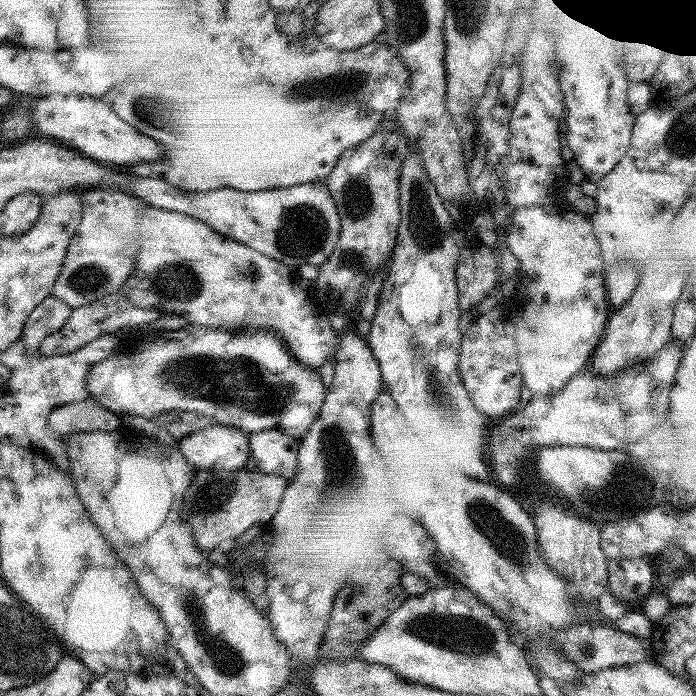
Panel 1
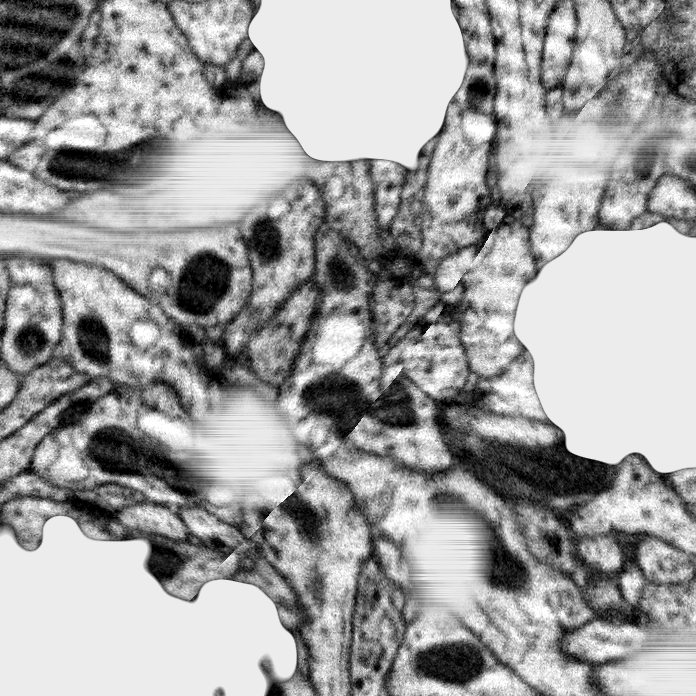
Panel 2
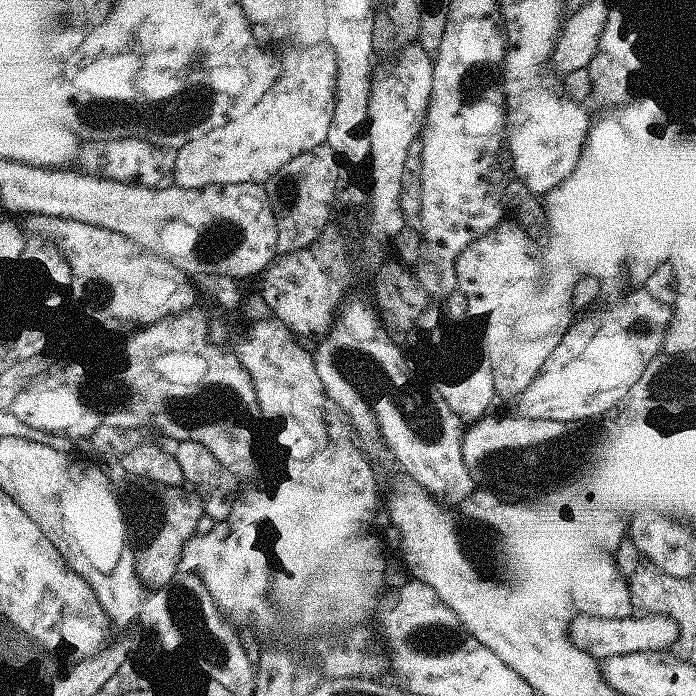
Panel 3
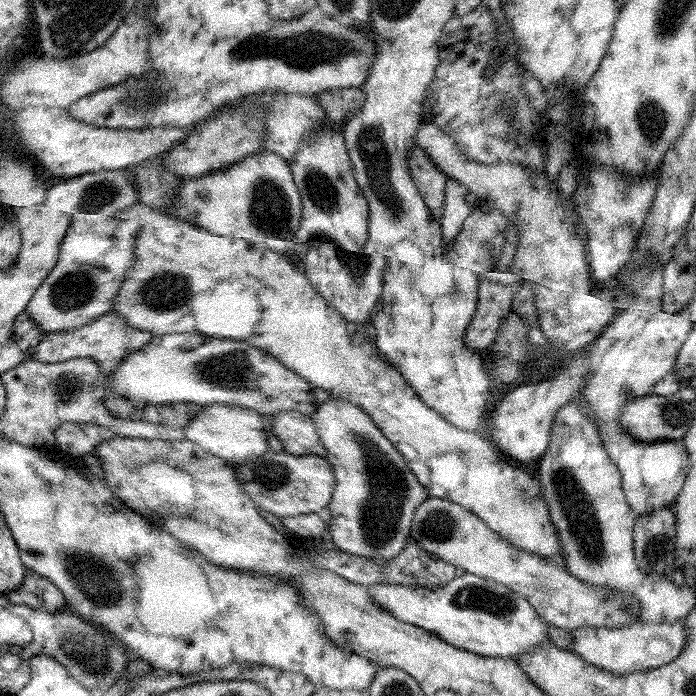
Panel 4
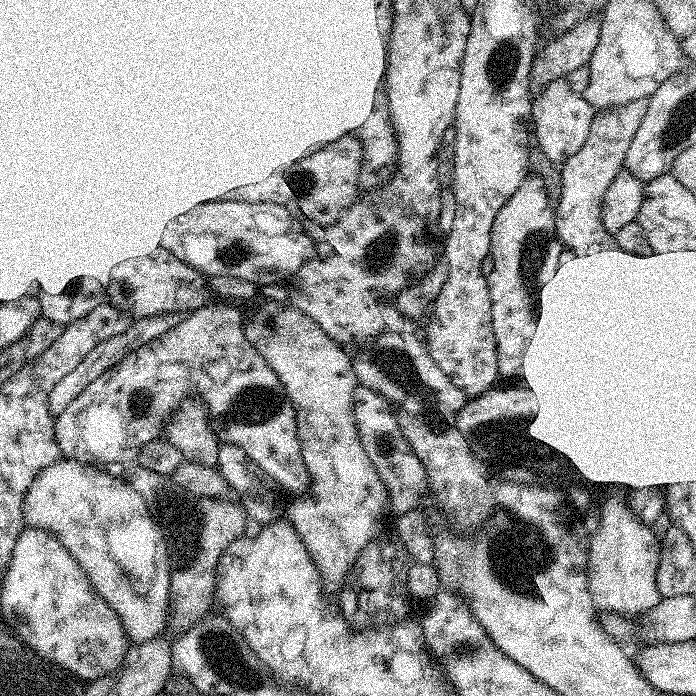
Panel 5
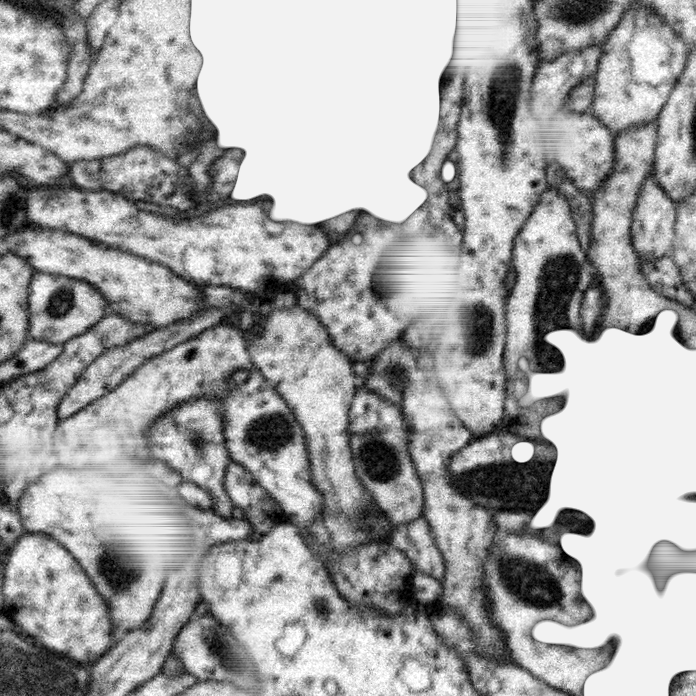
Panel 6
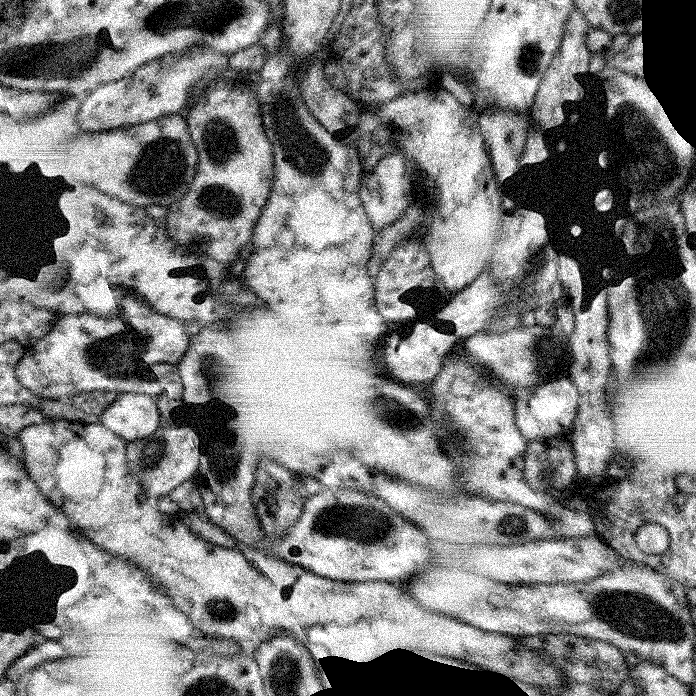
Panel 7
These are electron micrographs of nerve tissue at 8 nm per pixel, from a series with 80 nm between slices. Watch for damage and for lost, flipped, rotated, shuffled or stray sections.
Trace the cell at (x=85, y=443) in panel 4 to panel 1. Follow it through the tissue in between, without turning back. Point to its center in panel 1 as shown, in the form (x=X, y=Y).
(x=87, y=416)

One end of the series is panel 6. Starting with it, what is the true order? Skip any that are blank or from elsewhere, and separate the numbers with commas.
6, 5, 3, 2, 1, 7, 4

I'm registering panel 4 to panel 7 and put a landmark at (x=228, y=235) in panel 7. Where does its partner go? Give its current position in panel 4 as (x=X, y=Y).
(x=361, y=286)

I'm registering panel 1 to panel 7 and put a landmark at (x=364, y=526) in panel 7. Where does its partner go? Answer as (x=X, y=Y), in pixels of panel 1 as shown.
(x=457, y=637)

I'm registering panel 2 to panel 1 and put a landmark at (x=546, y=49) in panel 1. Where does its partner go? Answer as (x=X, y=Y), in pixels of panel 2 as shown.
(x=476, y=73)

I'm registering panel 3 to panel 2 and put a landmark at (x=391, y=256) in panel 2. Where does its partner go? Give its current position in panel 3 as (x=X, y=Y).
(x=394, y=236)

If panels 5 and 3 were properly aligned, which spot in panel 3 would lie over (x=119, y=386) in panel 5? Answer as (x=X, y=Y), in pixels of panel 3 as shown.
(x=77, y=375)

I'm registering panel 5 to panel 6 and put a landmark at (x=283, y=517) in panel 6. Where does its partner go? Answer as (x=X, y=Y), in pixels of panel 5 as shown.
(x=285, y=500)

